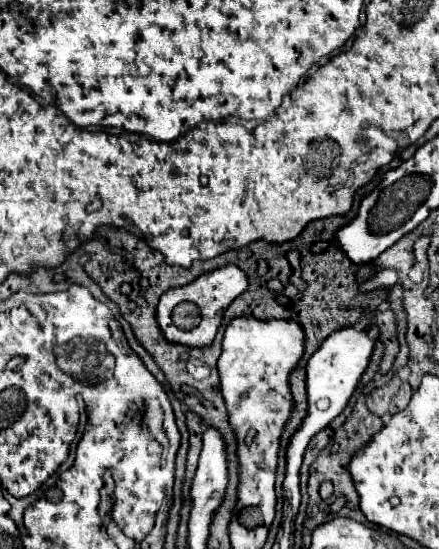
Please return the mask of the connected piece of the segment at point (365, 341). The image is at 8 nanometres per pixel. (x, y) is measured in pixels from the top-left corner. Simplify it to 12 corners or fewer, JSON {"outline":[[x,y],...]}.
{"outline":[[357,327],[307,361],[307,415],[287,445],[283,519],[293,527],[309,439],[347,405],[373,339]]}

